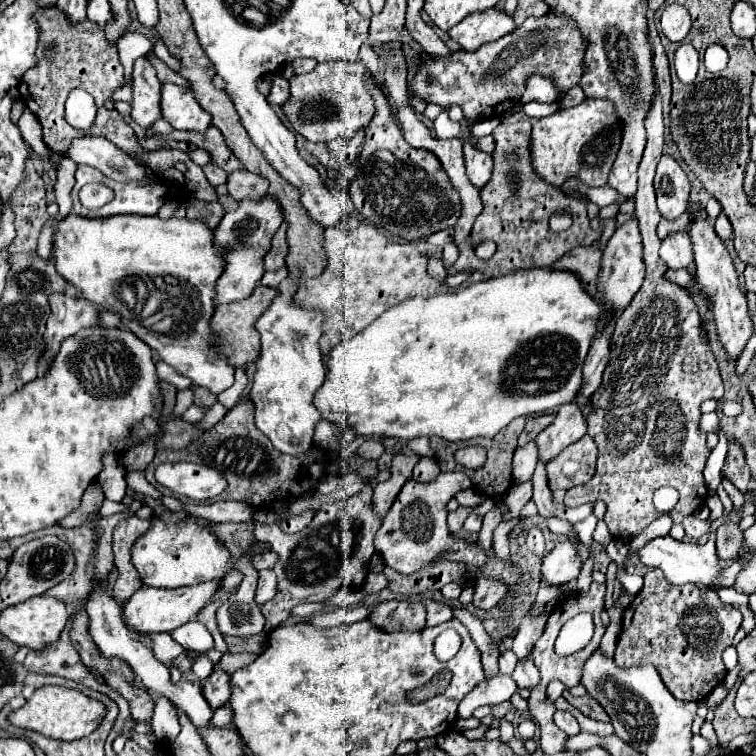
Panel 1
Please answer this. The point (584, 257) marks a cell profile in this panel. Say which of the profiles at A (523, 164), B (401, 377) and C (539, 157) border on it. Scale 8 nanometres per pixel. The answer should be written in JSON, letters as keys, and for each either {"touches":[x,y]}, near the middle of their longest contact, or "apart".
{"A":{"touches":[571,250]},"B":{"touches":[577,277]},"C":"apart"}

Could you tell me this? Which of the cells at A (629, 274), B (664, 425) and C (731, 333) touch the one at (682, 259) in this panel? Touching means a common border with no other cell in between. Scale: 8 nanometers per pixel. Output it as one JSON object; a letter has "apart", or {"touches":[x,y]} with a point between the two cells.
{"A":"apart","B":{"touches":[659,255]},"C":{"touches":[692,246]}}

